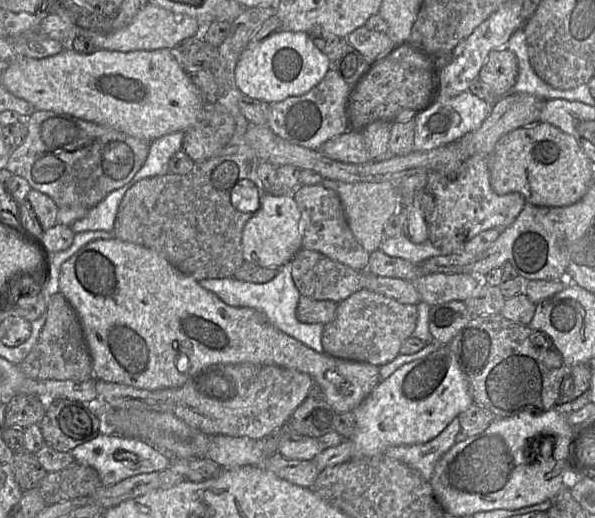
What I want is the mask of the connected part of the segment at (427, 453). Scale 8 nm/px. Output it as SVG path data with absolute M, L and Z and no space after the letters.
M455 417L434 439L422 444L402 445L388 448L384 455L405 463L426 480L433 477L435 466L443 454L454 444L461 431L460 421Z

